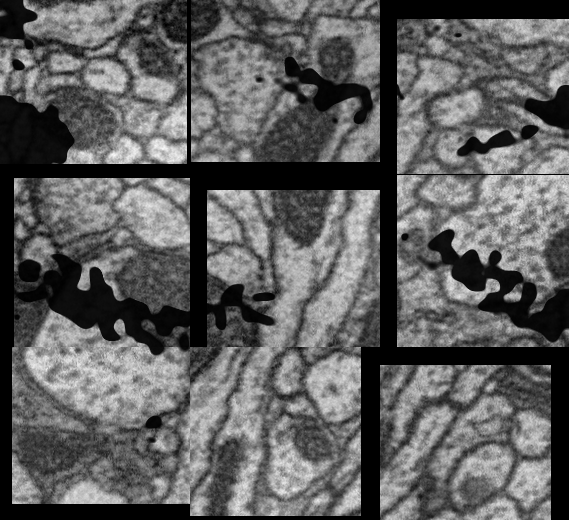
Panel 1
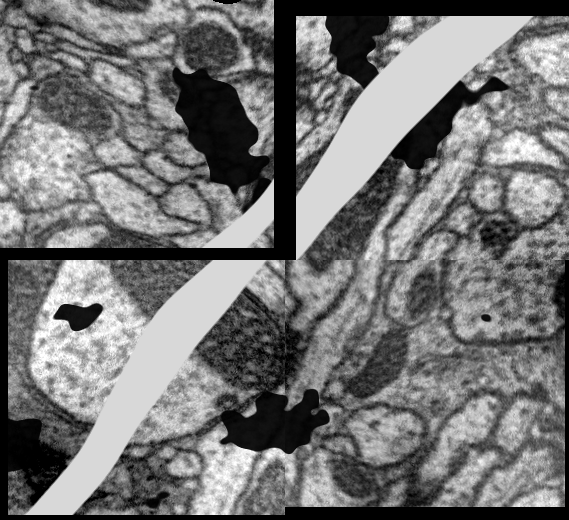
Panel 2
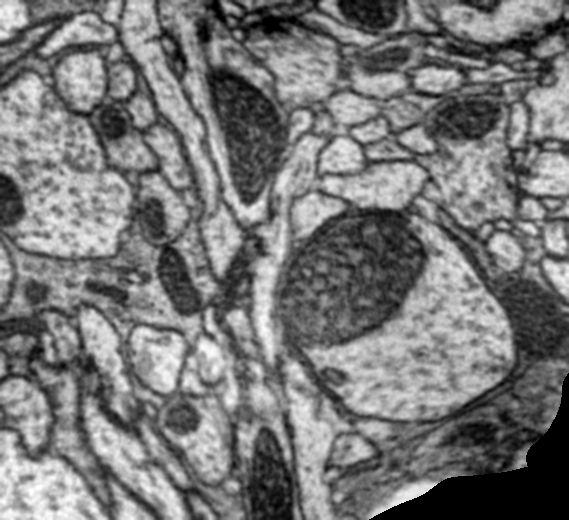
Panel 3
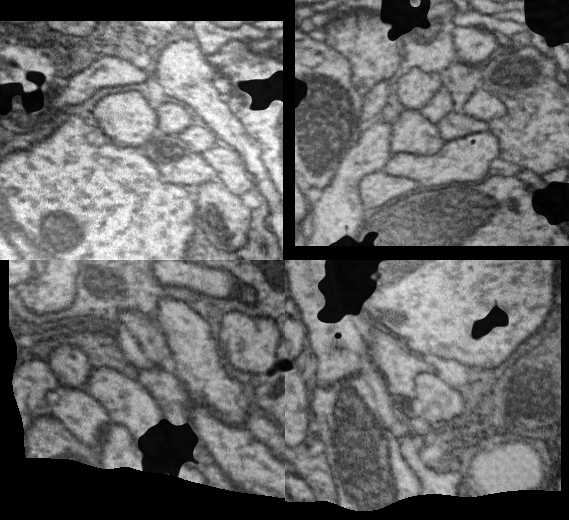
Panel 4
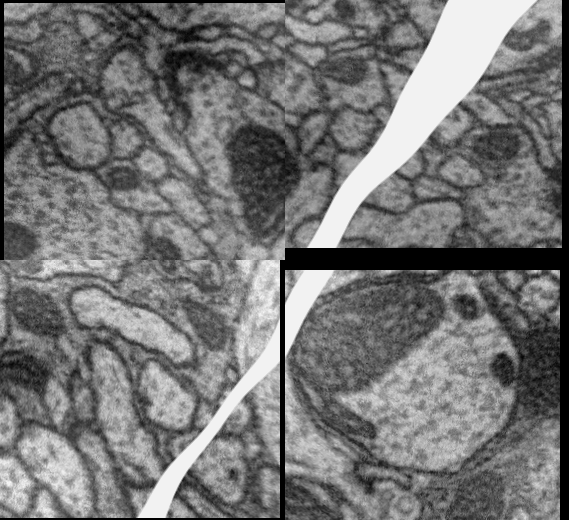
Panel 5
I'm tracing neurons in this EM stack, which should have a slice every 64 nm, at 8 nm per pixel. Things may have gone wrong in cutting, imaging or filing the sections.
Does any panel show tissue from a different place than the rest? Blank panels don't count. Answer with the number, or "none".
none

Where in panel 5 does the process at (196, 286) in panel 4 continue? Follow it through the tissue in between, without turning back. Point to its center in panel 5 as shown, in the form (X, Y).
(95, 308)

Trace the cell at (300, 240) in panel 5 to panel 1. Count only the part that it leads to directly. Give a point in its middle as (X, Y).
(235, 267)

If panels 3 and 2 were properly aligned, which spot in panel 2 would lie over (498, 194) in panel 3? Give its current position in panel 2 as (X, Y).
(16, 163)

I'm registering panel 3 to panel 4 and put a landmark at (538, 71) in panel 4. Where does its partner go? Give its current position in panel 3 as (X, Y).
(485, 124)

